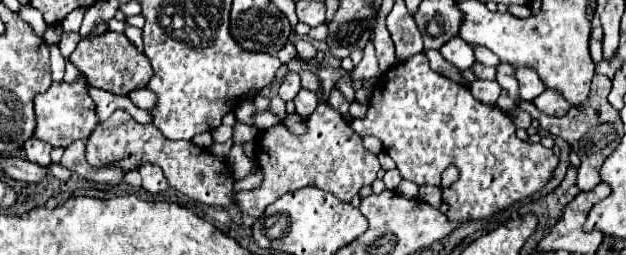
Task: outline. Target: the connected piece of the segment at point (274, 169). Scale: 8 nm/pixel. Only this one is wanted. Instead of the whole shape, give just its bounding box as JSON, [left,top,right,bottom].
[238,102,380,216]

